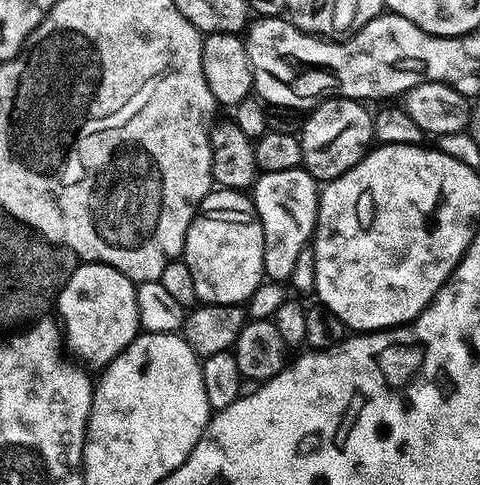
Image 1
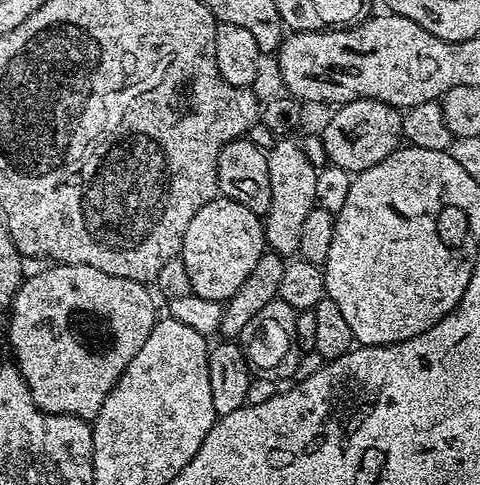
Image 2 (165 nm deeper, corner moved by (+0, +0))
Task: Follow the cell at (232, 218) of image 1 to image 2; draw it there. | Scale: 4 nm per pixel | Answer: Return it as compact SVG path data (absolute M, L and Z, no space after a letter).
M217 198L206 202L206 206L194 214L190 226L186 226L179 259L184 261L186 274L190 274L194 295L227 302L240 289L242 282L253 275L254 266L258 266L265 251L261 217L238 202Z

